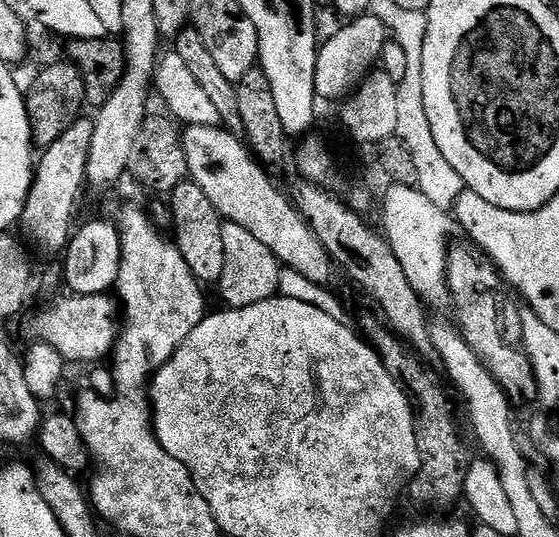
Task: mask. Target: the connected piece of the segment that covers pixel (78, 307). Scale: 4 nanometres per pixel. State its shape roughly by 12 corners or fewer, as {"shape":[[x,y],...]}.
{"shape":[[111,293],[52,302],[32,338],[65,363],[100,362],[116,349]]}

